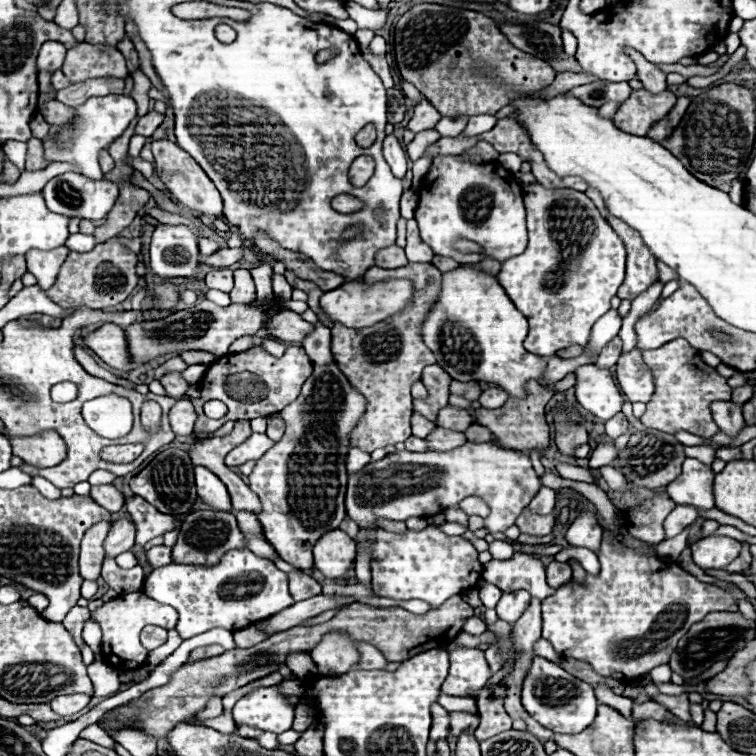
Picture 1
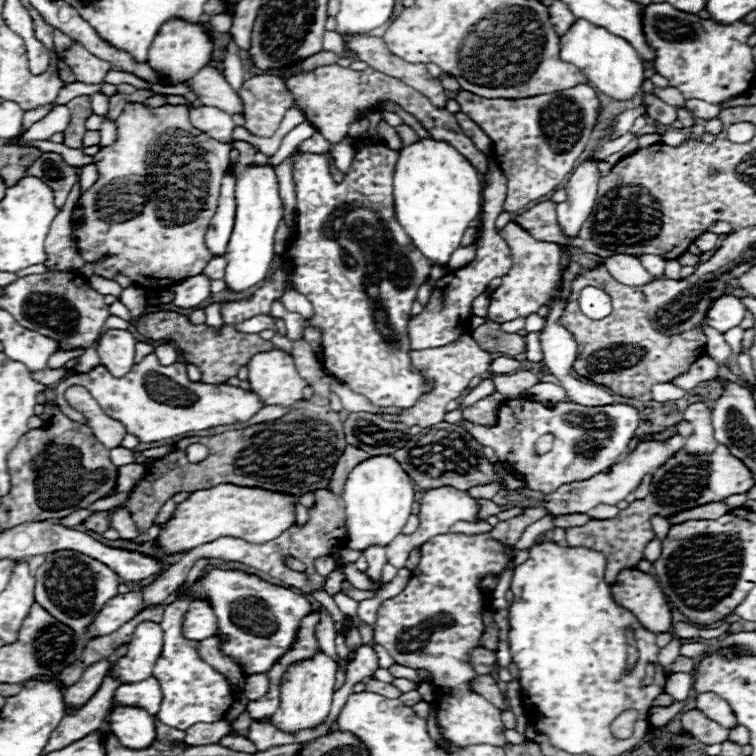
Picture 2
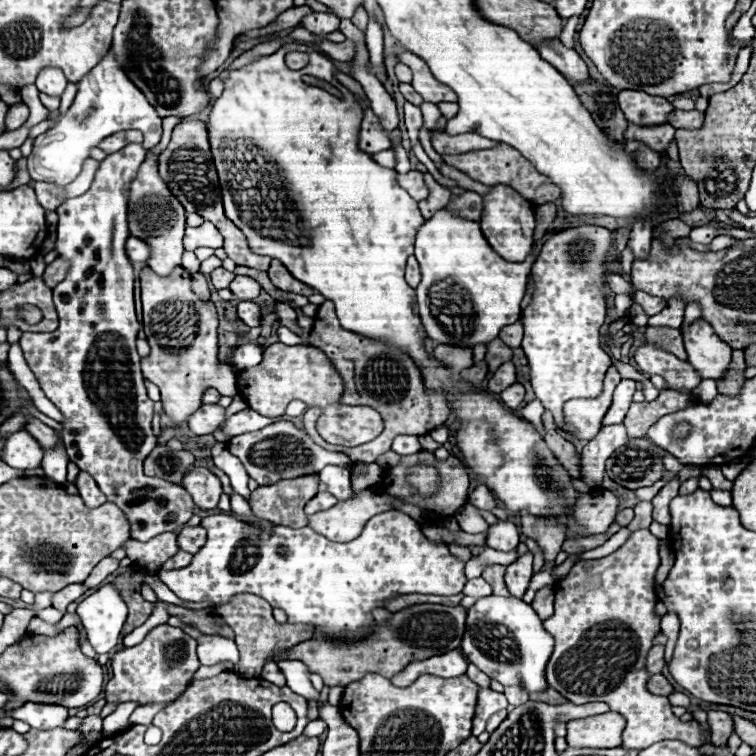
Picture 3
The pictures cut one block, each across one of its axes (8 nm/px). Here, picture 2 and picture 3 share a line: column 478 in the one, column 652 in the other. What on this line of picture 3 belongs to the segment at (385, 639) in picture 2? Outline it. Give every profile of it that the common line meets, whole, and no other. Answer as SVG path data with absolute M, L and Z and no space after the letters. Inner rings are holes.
M636 530L632 536L612 554L598 560L582 560L574 564L564 580L556 588L554 614L544 620L544 630L554 638L554 652L546 664L546 682L550 688L558 690L566 700L574 704L586 702L606 702L612 712L626 718L626 728L622 732L622 748L642 750L660 740L682 740L690 746L706 744L706 736L696 720L682 722L672 714L670 702L664 696L654 696L646 690L650 674L644 670L644 660L652 648L652 638L660 630L660 620L656 618L656 592L654 574L660 566L658 538L650 530Z

